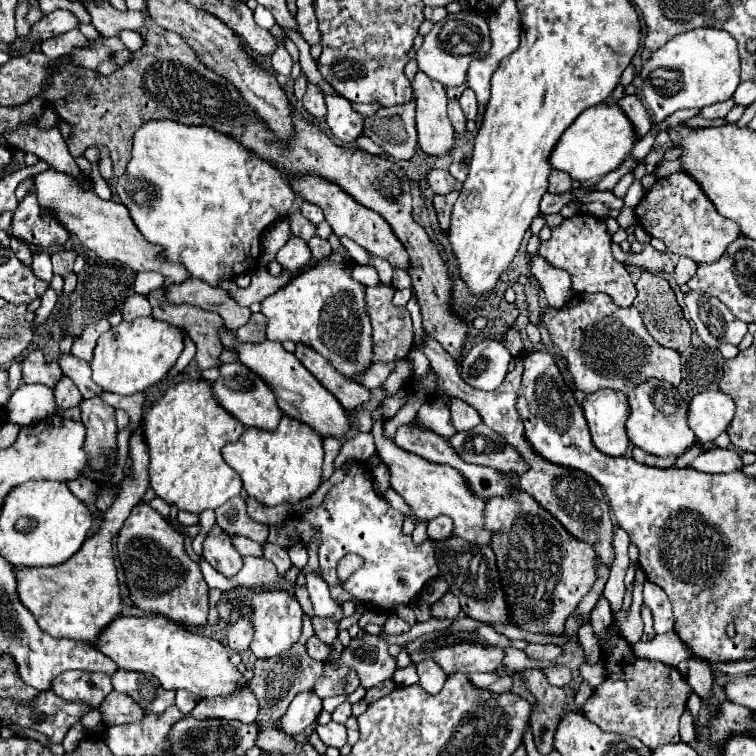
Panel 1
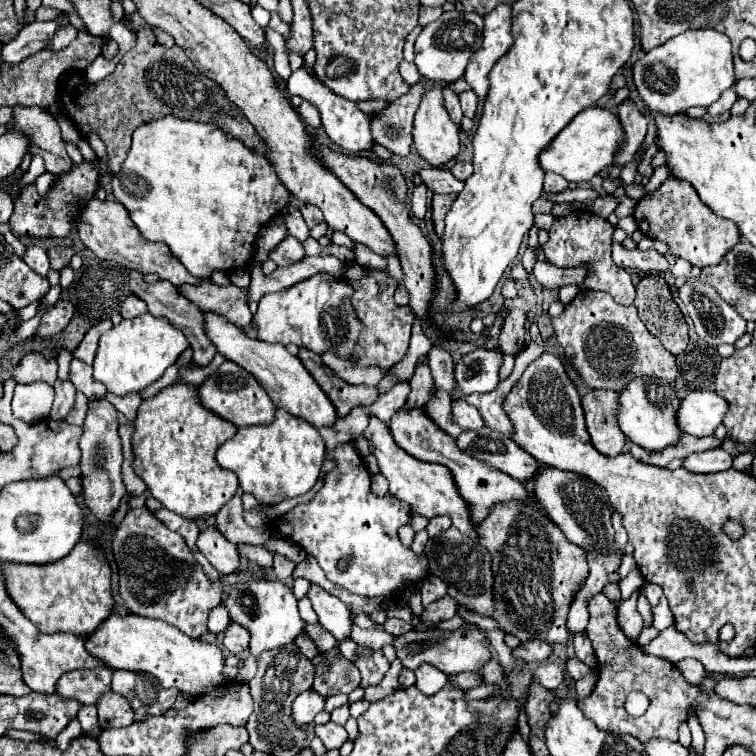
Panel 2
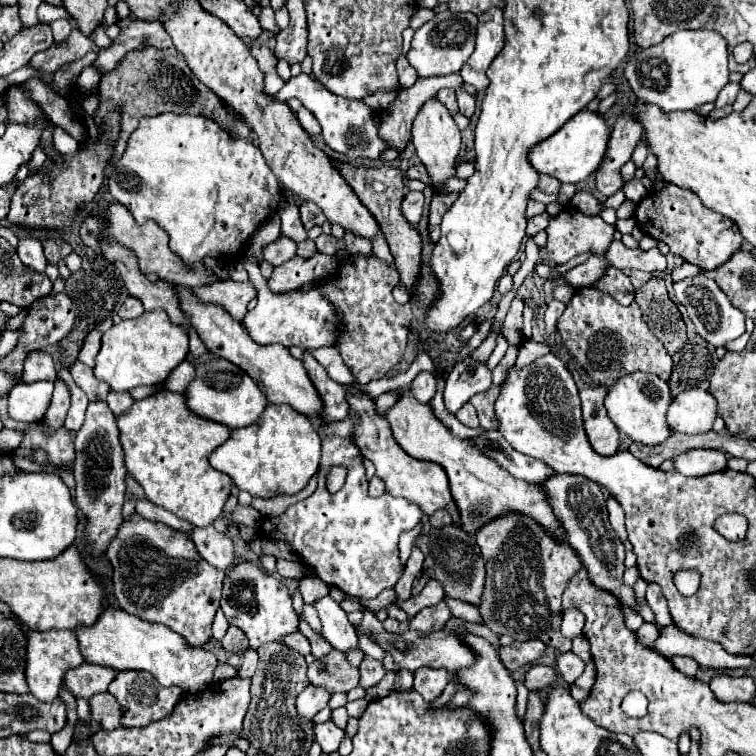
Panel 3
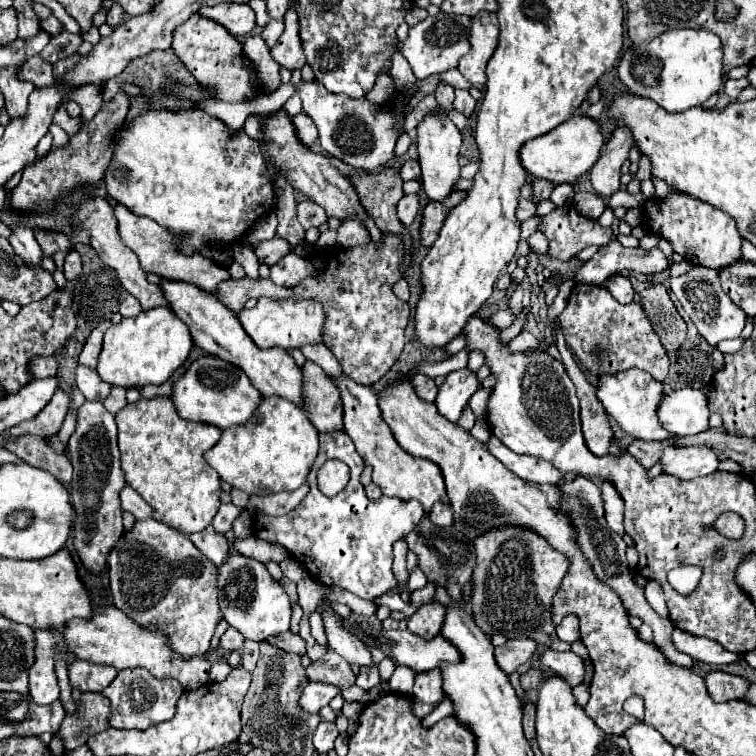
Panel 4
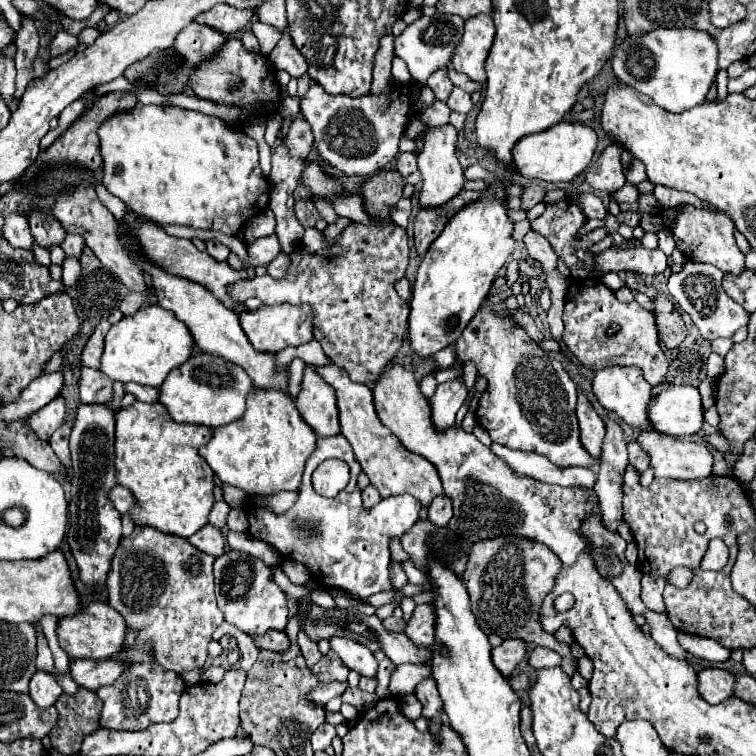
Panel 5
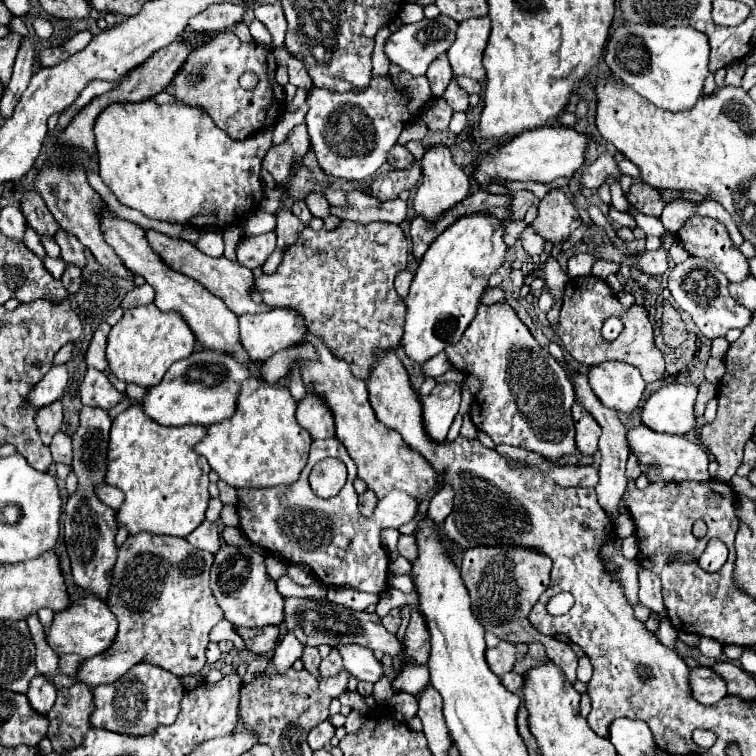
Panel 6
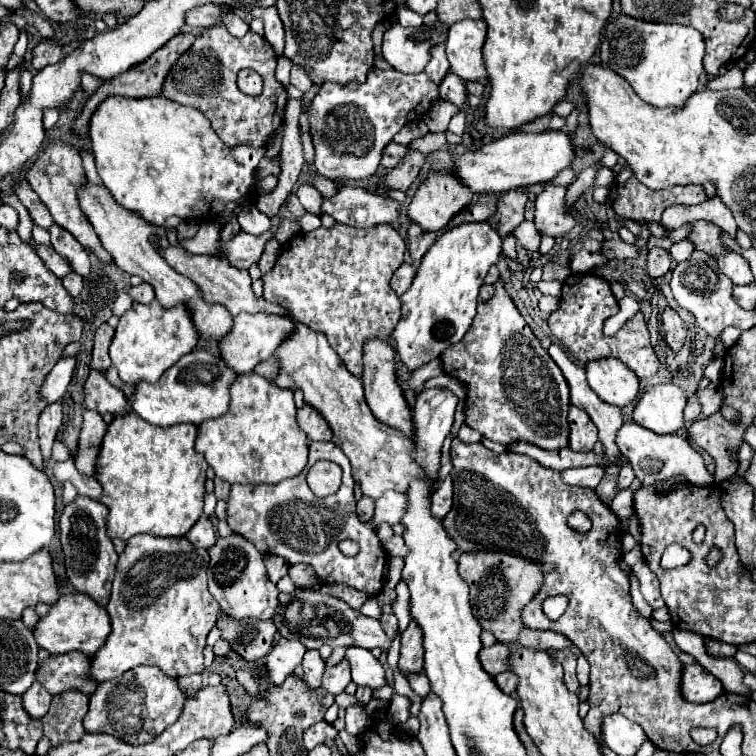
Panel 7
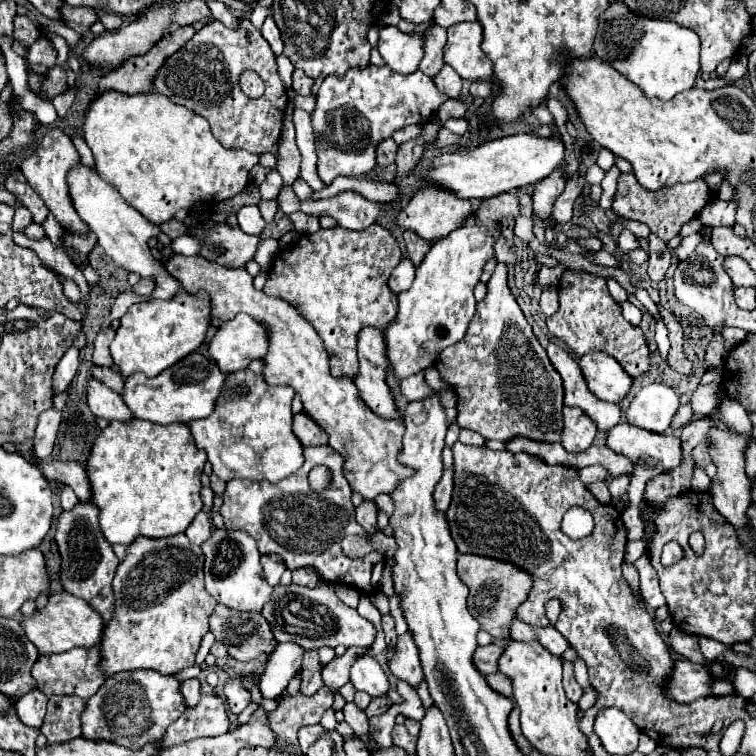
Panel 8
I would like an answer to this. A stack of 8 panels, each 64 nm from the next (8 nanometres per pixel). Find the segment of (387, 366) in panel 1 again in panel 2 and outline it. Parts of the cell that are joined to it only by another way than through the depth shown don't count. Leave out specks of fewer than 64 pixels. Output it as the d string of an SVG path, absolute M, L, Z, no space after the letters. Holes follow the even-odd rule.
M328 352L326 356L322 356L322 362L332 368L342 380L348 380L350 384L370 384L370 386L378 386L382 376L386 374L384 370L380 370L380 366L354 366L350 368L350 364L342 364L342 360L338 360L338 356L334 356L332 352Z

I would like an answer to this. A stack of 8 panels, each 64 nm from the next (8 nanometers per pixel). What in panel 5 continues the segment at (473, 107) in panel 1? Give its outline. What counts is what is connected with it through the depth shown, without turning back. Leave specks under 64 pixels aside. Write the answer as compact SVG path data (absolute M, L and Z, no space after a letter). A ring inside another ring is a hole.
M454 86L454 90L452 90L452 94L450 94L450 100L448 100L448 106L450 106L450 110L454 110L454 112L462 112L462 114L468 114L470 110L472 110L472 100L470 100L470 94L468 92L464 92L464 90L460 90L460 88L456 88Z

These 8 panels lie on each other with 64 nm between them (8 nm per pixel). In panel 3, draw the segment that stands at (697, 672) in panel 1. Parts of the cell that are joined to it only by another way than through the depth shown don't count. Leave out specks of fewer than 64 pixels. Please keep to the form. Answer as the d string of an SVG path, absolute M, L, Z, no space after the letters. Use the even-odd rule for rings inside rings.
M674 658L674 662L672 662L682 674L686 674L686 676L690 676L690 678L694 678L696 676L696 672L698 672L698 664L694 662L694 660L690 660L690 658Z

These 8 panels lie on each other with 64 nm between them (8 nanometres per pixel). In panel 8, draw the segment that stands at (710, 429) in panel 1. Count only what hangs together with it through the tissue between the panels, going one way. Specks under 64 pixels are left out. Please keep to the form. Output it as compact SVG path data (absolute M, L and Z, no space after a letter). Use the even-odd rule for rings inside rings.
M648 384L632 400L628 408L628 422L664 434L670 430L672 418L680 408L680 396L674 388L666 384Z

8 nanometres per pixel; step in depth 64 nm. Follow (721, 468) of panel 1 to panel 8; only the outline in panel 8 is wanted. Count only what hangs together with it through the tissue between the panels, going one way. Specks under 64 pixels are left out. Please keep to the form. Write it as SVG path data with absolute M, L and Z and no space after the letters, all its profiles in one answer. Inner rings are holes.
M620 422L614 426L614 430L608 432L606 438L606 446L618 454L624 454L632 464L634 464L634 476L630 482L630 504L638 506L644 494L644 486L648 480L652 480L654 476L660 476L668 470L674 470L678 466L684 464L684 452L682 452L682 442L678 436L674 434L656 434L656 432L648 432L642 430L638 426L632 426L628 422ZM694 464L694 476L692 476L690 491L698 492L698 490L702 490L702 492L706 492L710 488L710 482L712 480L708 478L708 474Z

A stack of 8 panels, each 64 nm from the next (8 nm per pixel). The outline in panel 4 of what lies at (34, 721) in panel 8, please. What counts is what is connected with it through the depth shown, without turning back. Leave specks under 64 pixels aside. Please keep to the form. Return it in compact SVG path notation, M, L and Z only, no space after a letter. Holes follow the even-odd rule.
M42 629L35 632L34 664L28 670L30 696L38 704L52 704L58 700L56 656L64 654L66 664L76 662L76 654L70 652L64 634L58 630Z

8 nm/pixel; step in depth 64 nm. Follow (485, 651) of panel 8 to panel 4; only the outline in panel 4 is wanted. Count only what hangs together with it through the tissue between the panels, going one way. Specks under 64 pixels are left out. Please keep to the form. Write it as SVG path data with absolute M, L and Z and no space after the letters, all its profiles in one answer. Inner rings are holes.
M524 638L524 640L508 640L504 646L496 648L494 656L498 666L506 674L512 674L520 664L528 662L536 652L538 652L538 642Z

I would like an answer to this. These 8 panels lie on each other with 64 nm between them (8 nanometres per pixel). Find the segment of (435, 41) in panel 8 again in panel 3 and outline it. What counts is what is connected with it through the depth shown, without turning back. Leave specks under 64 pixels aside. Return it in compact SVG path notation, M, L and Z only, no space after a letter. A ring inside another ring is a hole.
M444 88L444 90L440 90L438 94L436 94L436 98L448 108L448 112L452 114L452 116L456 116L460 110L458 110L458 102L456 102L456 94L454 94L454 90L452 88Z

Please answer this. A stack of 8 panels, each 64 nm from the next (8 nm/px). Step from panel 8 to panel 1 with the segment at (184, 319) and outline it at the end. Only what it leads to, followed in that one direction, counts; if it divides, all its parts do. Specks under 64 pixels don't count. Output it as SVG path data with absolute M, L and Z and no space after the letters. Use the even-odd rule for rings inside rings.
M152 316L136 318L132 322L120 322L98 338L94 358L90 362L94 372L92 378L104 392L120 396L144 392L146 388L158 384L170 372L182 350L182 334L172 324L166 324Z

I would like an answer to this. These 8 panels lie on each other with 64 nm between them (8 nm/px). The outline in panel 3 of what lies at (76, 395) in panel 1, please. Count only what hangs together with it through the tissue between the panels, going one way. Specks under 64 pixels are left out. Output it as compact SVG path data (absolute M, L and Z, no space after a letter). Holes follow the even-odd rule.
M56 380L54 382L54 396L52 396L50 408L48 408L46 416L44 416L44 422L50 428L62 426L68 408L70 408L70 390L68 390L68 386L62 380Z

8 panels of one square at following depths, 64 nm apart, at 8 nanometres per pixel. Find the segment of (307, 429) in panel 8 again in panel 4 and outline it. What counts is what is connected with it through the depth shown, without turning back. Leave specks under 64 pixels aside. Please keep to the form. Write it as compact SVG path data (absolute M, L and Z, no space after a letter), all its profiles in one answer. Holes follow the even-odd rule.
M306 360L302 366L306 380L306 412L318 432L342 430L342 400L340 390L328 374L314 362Z

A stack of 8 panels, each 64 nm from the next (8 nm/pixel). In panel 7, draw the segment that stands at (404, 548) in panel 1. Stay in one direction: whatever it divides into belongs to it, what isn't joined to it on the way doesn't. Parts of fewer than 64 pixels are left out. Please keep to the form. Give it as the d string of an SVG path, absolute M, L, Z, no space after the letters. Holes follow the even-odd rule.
M312 442L306 468L294 478L282 484L258 484L258 486L242 486L234 484L228 500L228 524L234 532L250 540L262 554L282 556L288 564L310 564L316 570L320 582L334 584L342 582L360 592L376 596L382 590L382 576L386 568L386 552L376 538L376 530L380 522L398 524L408 510L408 496L396 490L387 491L375 501L375 513L370 522L362 522L356 514L354 500L354 480L352 466L348 456L334 442ZM318 460L338 462L344 470L342 486L334 496L318 498L306 484L308 470ZM342 540L354 540L360 546L356 556L344 556L338 548Z

